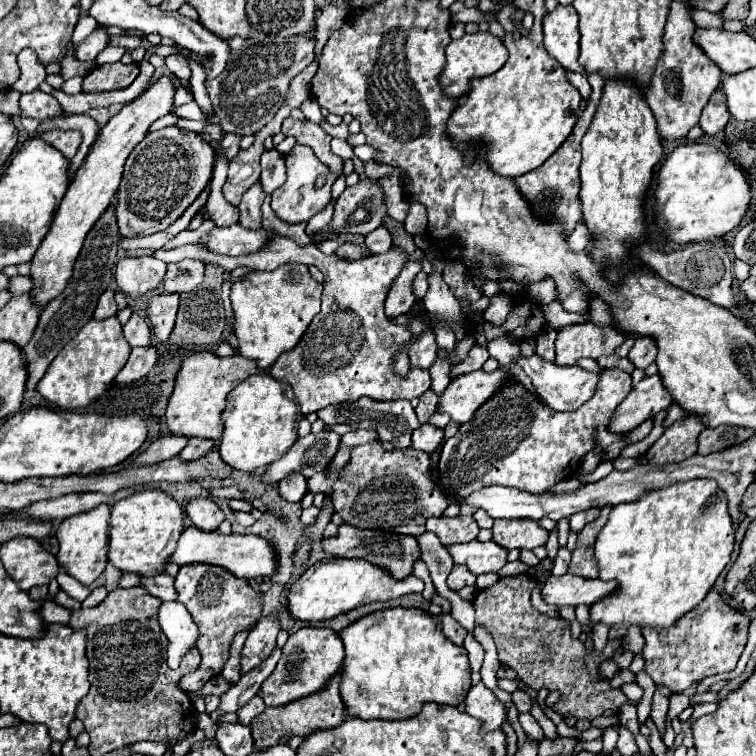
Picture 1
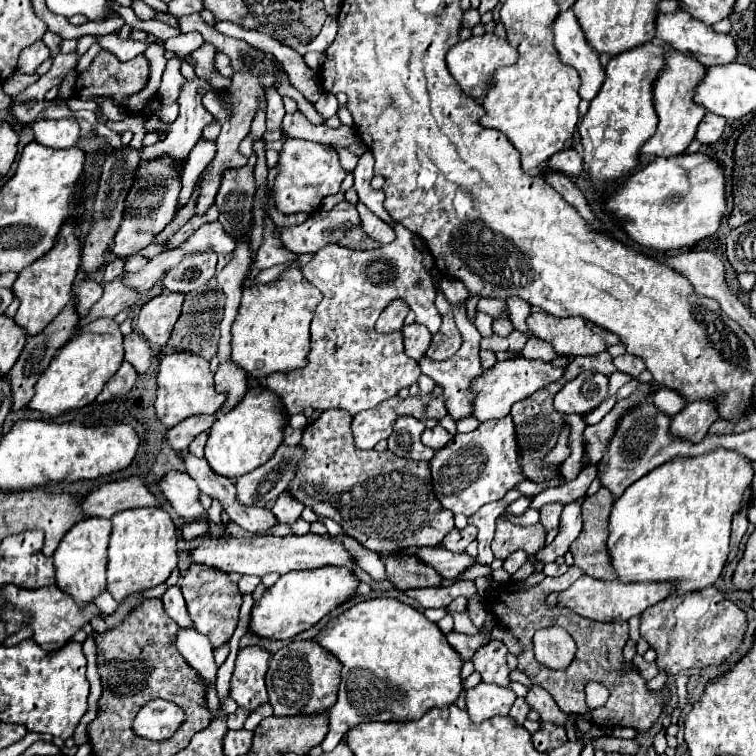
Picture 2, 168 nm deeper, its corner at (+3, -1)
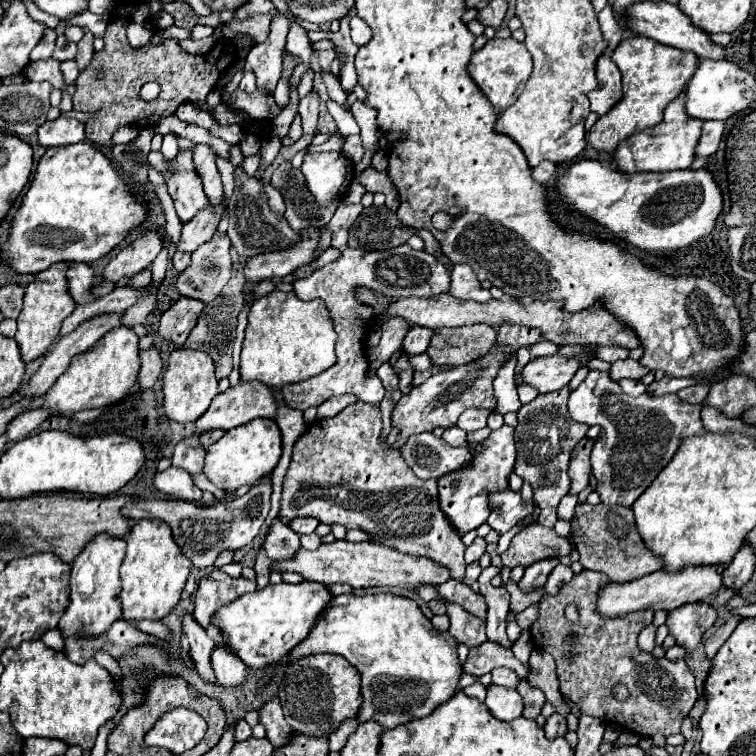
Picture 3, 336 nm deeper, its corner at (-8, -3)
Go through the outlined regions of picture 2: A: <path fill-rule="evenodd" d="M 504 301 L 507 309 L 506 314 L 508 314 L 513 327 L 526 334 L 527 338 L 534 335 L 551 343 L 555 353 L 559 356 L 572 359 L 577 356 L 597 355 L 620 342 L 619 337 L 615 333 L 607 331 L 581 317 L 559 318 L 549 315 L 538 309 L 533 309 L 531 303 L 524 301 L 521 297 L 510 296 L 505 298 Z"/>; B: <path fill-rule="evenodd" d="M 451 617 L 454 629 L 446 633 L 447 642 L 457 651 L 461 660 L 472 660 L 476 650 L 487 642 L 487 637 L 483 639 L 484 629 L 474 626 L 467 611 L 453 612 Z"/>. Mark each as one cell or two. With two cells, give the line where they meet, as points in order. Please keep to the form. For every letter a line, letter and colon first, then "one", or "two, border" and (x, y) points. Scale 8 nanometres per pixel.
A: two, border (533, 309), (526, 316), (527, 327), (532, 335)
B: two, border (454, 630), (464, 634), (482, 634)

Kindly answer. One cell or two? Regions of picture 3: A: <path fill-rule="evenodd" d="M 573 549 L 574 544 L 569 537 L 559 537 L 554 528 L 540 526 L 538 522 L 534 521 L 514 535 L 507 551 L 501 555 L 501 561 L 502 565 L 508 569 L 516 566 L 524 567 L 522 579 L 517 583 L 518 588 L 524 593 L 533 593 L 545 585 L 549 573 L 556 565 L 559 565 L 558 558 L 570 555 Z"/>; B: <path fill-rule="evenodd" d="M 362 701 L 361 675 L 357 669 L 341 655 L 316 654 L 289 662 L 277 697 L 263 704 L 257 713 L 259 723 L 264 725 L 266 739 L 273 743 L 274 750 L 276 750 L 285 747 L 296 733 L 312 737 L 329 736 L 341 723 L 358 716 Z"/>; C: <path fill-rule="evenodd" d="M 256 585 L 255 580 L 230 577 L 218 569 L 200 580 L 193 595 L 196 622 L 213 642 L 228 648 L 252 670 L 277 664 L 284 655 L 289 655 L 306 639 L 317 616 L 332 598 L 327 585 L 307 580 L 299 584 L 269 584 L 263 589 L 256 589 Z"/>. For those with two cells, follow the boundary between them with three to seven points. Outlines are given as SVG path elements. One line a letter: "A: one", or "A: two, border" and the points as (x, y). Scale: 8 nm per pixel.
A: two, border (557, 558), (544, 558), (524, 567)
B: two, border (278, 697), (284, 719), (295, 733)
C: two, border (256, 590), (241, 594), (225, 603), (210, 618), (210, 622), (222, 637), (219, 644)

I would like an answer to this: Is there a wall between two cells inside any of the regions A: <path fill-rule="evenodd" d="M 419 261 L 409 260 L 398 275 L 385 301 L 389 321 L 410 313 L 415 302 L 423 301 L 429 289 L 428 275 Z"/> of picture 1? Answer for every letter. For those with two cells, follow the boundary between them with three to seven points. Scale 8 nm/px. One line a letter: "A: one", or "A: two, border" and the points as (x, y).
A: two, border (422, 271), (412, 281), (412, 290), (417, 300)

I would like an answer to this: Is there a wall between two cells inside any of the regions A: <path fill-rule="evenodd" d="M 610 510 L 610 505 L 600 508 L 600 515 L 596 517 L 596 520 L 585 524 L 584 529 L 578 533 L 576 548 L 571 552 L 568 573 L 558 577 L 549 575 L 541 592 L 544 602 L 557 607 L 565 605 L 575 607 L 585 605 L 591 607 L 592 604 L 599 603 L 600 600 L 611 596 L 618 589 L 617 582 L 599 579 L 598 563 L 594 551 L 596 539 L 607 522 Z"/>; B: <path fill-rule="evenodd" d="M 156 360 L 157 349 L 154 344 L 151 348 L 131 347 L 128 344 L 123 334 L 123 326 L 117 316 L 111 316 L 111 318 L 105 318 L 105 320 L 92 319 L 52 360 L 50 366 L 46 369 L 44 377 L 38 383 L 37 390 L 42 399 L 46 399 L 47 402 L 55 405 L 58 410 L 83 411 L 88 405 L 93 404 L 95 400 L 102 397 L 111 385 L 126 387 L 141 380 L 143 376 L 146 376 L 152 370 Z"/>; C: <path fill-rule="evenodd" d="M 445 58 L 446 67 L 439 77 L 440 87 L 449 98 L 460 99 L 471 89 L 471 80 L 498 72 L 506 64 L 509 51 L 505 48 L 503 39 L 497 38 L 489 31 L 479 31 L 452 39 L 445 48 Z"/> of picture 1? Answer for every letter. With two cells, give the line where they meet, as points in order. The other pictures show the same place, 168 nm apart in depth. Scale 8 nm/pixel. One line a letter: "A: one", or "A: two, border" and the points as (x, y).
A: two, border (568, 573), (582, 577), (598, 578)
B: two, border (132, 347), (127, 360), (112, 380), (113, 384)
C: one

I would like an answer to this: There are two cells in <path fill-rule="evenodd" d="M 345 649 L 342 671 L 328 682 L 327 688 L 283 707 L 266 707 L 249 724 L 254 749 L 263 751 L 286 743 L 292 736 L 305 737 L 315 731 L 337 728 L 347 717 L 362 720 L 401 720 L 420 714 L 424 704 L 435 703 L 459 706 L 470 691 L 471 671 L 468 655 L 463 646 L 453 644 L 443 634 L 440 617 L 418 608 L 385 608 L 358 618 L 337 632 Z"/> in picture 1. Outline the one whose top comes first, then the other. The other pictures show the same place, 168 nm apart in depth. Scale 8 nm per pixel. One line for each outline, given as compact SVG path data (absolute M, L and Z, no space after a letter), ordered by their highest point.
M401 606L377 610L358 618L337 634L345 649L339 690L347 717L367 721L414 718L430 702L459 706L470 691L471 671L466 650L444 636L440 617L428 611Z
M339 672L330 679L327 688L324 688L323 691L300 698L300 700L283 707L266 707L249 724L254 739L254 749L263 751L288 742L292 736L305 737L312 735L315 731L329 730L340 726L344 720L347 720L344 702L340 697L340 679L341 673Z

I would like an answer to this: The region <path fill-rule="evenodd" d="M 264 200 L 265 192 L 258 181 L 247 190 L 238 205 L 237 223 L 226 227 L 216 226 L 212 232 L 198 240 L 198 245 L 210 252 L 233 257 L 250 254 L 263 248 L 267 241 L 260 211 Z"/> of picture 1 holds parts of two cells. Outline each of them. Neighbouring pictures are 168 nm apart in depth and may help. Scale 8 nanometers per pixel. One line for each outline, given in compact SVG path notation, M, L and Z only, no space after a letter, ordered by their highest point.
M260 181L253 184L242 197L238 205L239 220L237 224L248 231L259 231L262 227L262 211L260 208L265 200L265 192L262 190Z
M236 223L226 227L216 226L198 240L198 245L216 254L237 257L263 248L265 241L265 229L248 231Z

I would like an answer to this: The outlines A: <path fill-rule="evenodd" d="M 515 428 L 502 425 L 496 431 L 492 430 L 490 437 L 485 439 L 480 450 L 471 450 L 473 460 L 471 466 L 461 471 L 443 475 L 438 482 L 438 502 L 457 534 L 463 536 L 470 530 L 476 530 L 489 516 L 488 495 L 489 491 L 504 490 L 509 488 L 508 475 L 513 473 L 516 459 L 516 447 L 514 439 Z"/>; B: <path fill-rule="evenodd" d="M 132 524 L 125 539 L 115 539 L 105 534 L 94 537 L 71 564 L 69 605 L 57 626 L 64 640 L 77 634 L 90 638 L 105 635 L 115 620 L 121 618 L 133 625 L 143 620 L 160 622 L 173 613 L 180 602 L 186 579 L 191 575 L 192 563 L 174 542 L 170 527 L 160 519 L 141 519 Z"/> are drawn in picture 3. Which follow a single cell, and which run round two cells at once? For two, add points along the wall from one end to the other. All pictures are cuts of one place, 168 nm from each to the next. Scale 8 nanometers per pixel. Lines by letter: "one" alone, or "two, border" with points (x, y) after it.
A: one
B: two, border (125, 539), (124, 557), (118, 571), (122, 585), (119, 593), (121, 617)

